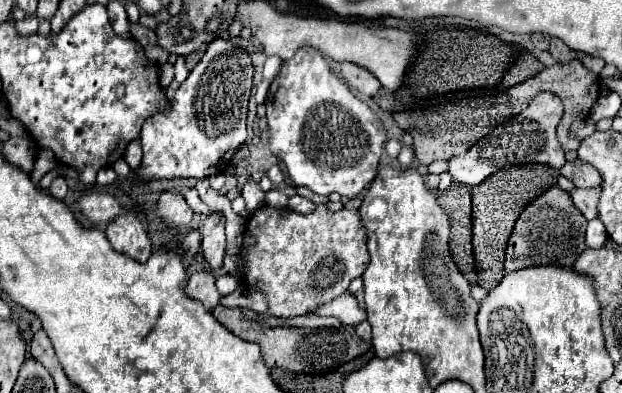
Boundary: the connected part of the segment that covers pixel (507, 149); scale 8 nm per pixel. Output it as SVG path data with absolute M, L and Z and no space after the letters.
M539 93L525 111L519 115L503 121L491 133L487 133L481 141L475 141L465 153L449 157L449 173L455 181L465 185L479 185L491 173L511 167L511 165L525 165L525 163L543 163L555 169L561 169L565 163L565 151L561 149L555 127L561 119L563 105L553 93Z

